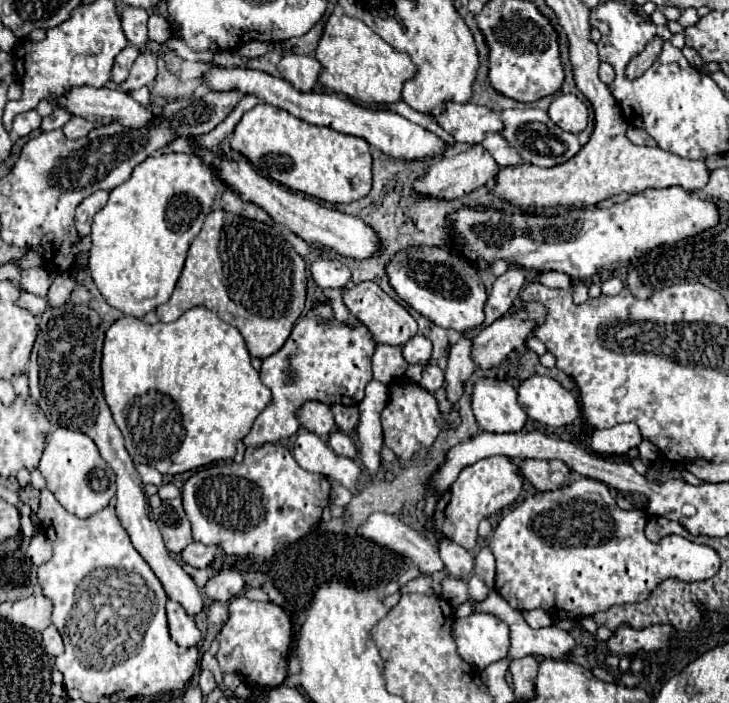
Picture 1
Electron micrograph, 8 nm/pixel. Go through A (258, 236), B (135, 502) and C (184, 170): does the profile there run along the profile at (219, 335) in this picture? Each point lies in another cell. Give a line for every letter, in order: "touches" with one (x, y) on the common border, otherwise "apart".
A: touches (219, 318)
B: touches (108, 404)
C: touches (134, 316)

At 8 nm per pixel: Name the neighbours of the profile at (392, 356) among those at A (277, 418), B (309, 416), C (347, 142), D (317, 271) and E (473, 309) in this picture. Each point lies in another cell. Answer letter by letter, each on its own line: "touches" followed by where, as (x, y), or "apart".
A: touches (371, 361)
B: apart
C: apart
D: apart
E: apart

